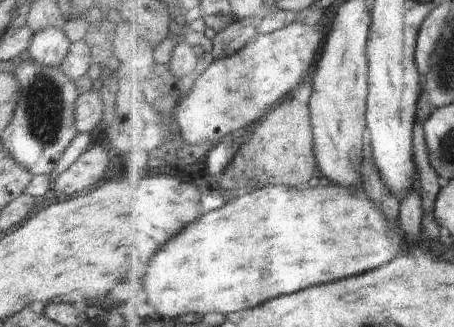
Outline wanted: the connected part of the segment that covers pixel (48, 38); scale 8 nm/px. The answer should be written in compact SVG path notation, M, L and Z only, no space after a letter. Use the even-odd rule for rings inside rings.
M50 26L33 34L29 60L40 66L60 66L70 48L70 40L60 26Z

